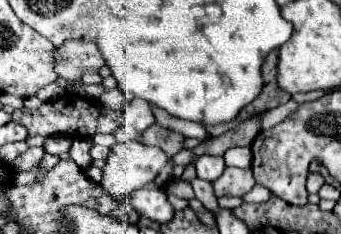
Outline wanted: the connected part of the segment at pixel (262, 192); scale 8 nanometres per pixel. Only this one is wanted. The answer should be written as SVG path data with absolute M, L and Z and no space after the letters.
M254 185L254 189L250 193L246 193L242 199L246 203L268 203L272 199L272 191L262 185Z

